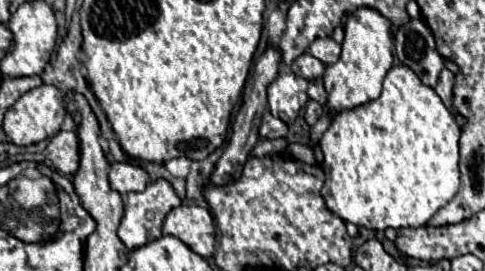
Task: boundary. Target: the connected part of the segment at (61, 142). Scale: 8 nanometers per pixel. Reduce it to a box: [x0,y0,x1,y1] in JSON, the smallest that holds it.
[48,131,80,175]

